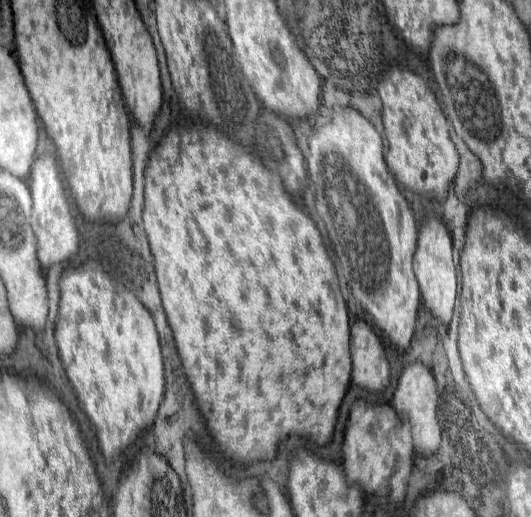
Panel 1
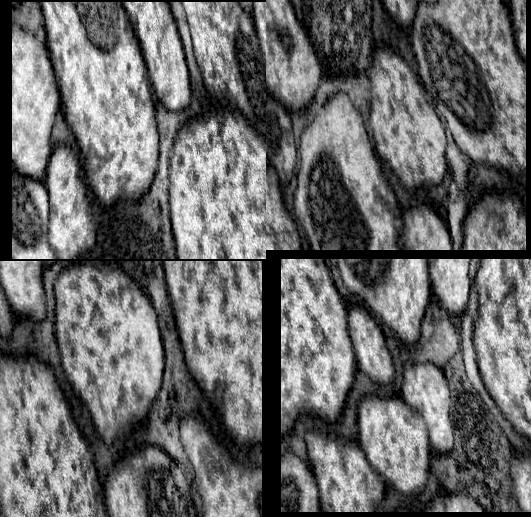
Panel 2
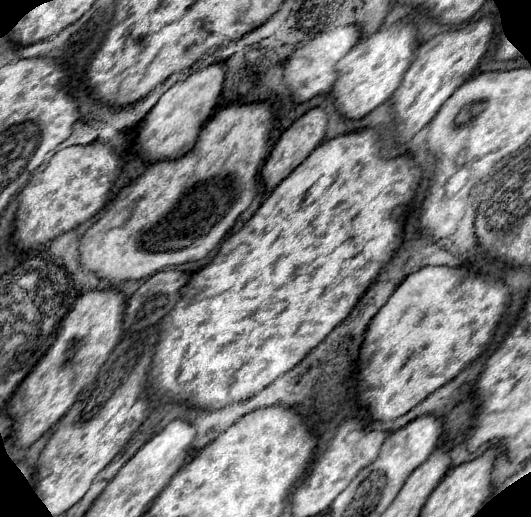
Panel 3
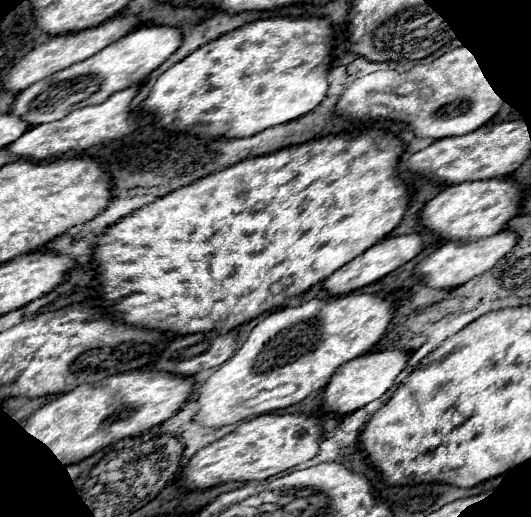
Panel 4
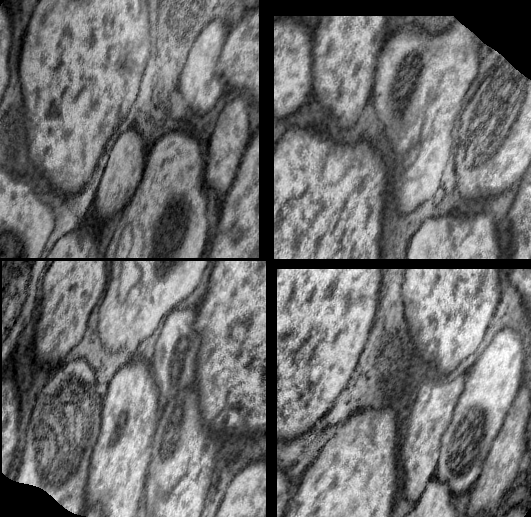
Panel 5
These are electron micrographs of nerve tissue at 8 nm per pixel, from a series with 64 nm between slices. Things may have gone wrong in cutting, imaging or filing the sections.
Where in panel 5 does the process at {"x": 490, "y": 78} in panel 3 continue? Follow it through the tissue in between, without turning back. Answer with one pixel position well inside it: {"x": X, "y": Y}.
{"x": 423, "y": 76}

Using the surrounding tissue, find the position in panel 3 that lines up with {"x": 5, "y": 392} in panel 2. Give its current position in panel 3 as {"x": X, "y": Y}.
{"x": 518, "y": 396}

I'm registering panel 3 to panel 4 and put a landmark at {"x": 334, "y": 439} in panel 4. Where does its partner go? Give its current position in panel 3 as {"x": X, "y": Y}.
{"x": 98, "y": 134}

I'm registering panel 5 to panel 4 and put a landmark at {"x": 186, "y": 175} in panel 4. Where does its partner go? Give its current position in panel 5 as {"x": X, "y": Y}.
{"x": 374, "y": 341}

